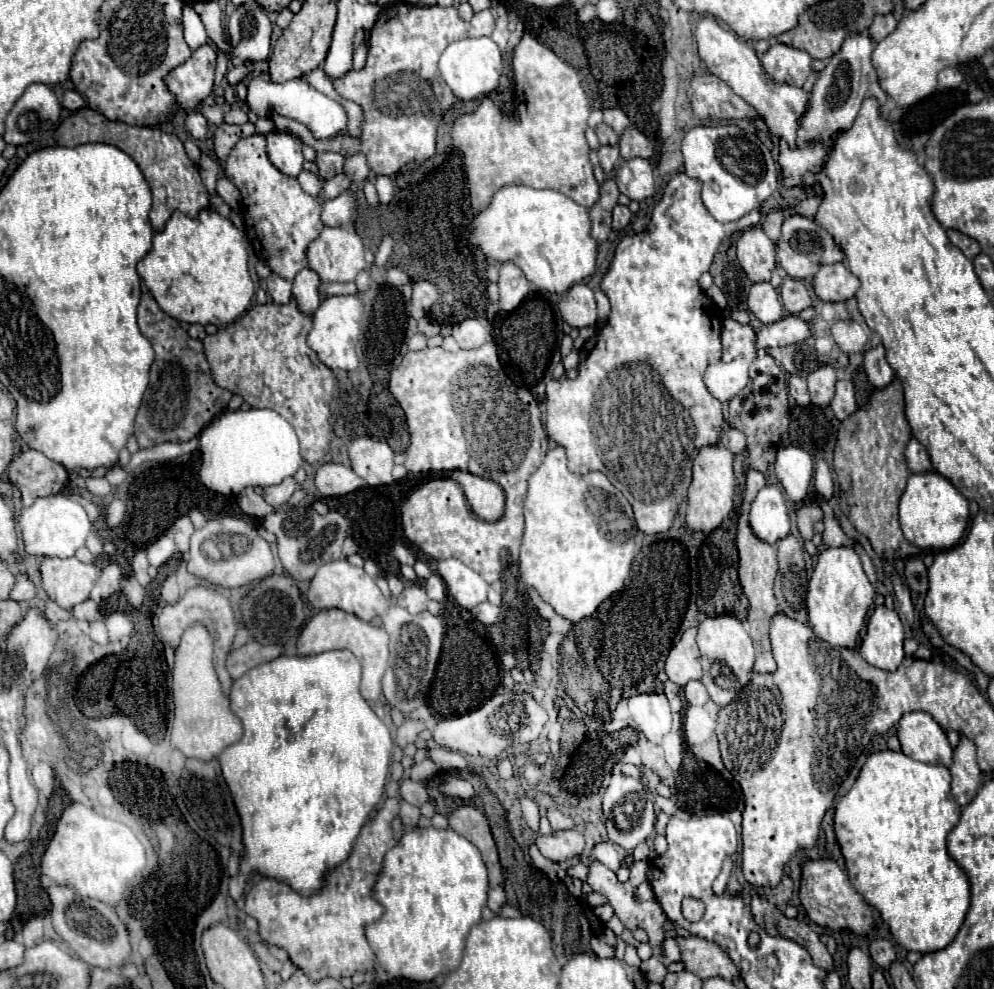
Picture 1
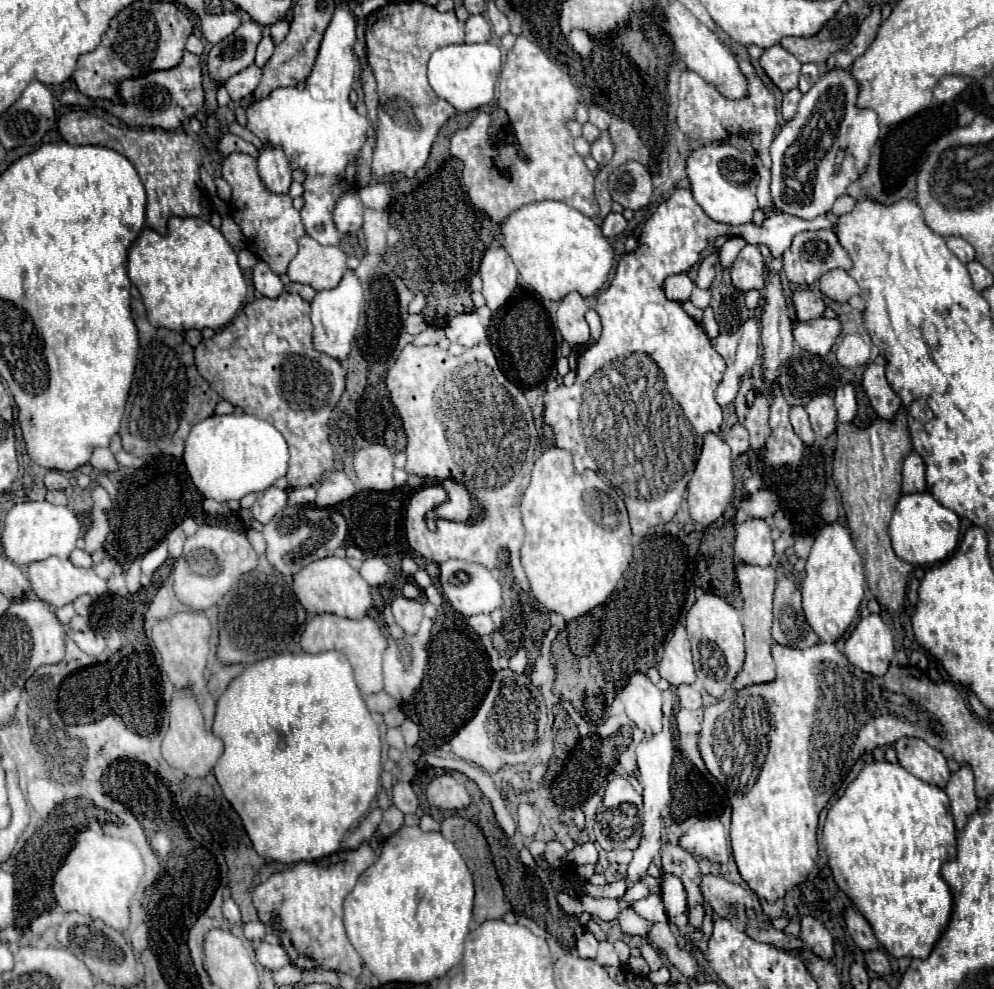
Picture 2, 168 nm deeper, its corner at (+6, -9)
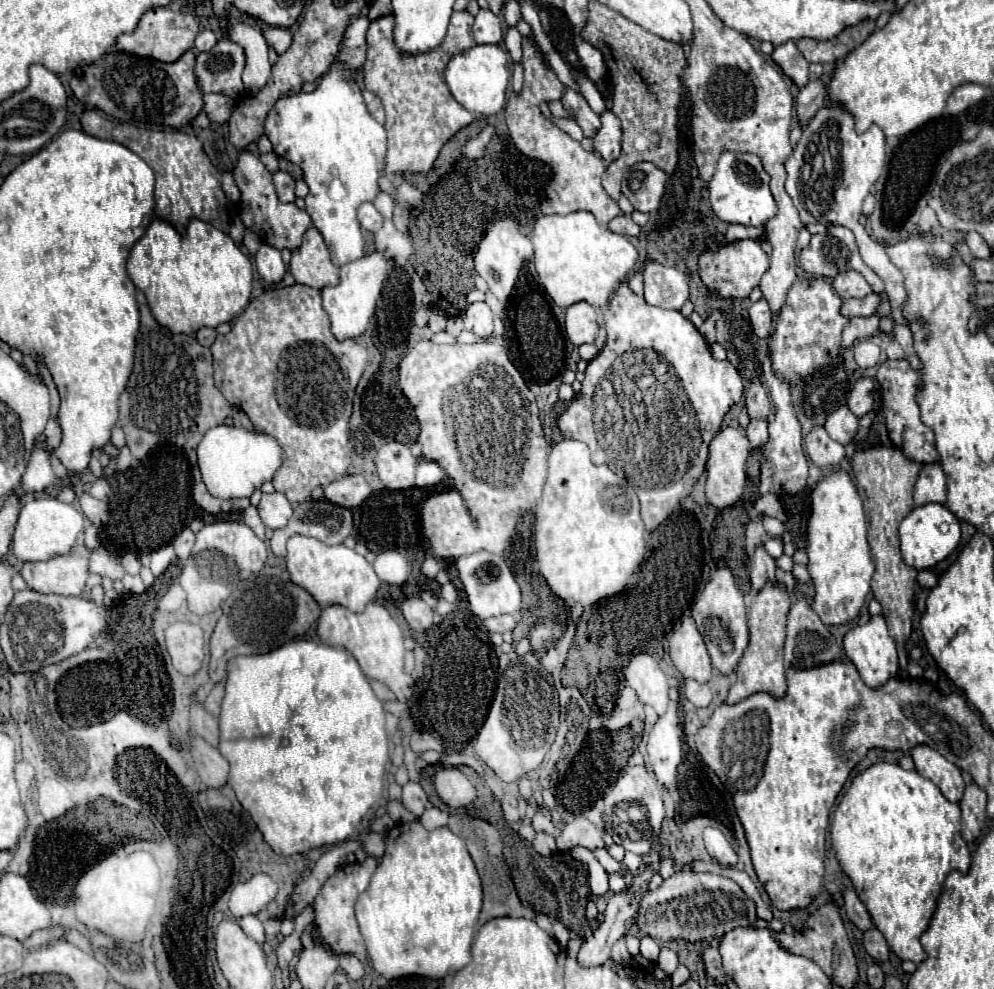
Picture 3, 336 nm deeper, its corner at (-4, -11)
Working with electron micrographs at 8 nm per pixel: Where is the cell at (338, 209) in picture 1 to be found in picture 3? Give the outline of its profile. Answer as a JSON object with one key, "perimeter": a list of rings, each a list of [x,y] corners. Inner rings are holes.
{"perimeter":[[[363,203],[357,211],[357,217],[359,217],[359,223],[365,231],[371,231],[375,233],[377,229],[381,229],[383,221],[381,221],[381,213],[375,209],[373,203]]]}

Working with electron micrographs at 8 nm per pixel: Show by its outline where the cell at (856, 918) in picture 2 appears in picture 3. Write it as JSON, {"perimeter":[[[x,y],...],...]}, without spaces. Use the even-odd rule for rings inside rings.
{"perimeter":[[[851,887],[843,891],[843,901],[845,901],[845,913],[851,923],[855,923],[861,931],[865,931],[865,927],[873,927],[867,907],[861,903],[861,899],[857,897],[857,893]]]}

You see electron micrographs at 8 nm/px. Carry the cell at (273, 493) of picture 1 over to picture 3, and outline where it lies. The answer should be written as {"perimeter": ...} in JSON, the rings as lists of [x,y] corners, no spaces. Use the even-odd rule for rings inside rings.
{"perimeter":[[[263,493],[257,509],[259,509],[261,521],[269,529],[285,527],[289,517],[291,517],[291,513],[293,513],[293,505],[281,493]]]}

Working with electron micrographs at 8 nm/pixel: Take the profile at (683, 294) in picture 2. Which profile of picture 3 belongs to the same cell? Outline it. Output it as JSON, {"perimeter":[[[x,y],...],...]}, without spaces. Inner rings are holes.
{"perimeter":[[[655,261],[647,263],[643,269],[645,283],[645,301],[661,309],[681,309],[689,299],[689,281],[687,277],[673,269],[663,267]]]}

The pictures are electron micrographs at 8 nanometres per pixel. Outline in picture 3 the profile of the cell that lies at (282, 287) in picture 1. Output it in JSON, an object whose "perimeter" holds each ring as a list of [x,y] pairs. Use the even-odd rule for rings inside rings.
{"perimeter":[[[261,245],[255,261],[257,261],[257,269],[259,269],[261,277],[267,283],[277,283],[285,275],[285,263],[281,257],[281,251],[271,245]]]}

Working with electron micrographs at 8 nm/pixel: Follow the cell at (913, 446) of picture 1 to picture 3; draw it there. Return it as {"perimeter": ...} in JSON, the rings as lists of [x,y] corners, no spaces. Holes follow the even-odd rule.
{"perimeter":[[[939,463],[925,465],[915,483],[915,505],[917,507],[925,503],[945,505],[945,499],[947,499],[947,483],[941,465]]]}

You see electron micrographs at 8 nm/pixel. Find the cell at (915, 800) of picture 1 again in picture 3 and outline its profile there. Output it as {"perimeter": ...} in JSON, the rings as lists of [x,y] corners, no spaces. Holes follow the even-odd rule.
{"perimeter":[[[875,763],[851,781],[839,801],[831,821],[831,843],[841,869],[851,879],[859,899],[865,903],[873,919],[873,925],[883,933],[891,951],[899,959],[921,963],[925,951],[919,937],[925,927],[929,927],[937,895],[941,893],[941,883],[945,883],[945,877],[951,871],[967,873],[971,863],[969,847],[961,837],[959,805],[947,801],[943,793],[917,771],[905,771],[897,763]]]}

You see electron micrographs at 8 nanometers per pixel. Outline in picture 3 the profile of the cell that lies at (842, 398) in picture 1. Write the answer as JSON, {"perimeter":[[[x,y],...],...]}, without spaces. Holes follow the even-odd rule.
{"perimeter":[[[871,377],[857,379],[857,383],[855,383],[855,387],[853,387],[853,391],[849,393],[849,399],[847,399],[849,409],[857,417],[863,417],[871,411],[871,407],[873,407],[873,389],[875,389],[875,379],[871,379]]]}

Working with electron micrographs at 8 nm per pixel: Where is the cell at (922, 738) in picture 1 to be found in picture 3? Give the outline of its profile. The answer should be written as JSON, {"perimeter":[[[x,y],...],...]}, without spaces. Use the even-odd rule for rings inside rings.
{"perimeter":[[[917,745],[911,751],[911,755],[913,755],[915,769],[919,775],[931,779],[951,803],[961,801],[965,783],[963,783],[963,777],[961,777],[961,771],[957,765],[953,765],[941,753],[937,753],[935,749],[931,749],[927,745]]]}

